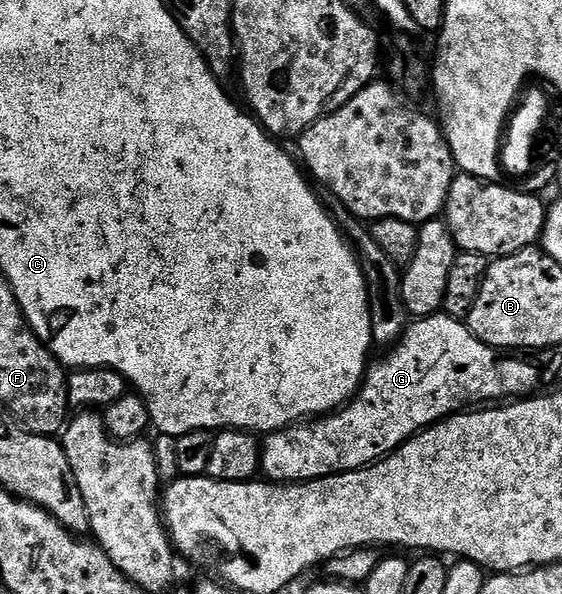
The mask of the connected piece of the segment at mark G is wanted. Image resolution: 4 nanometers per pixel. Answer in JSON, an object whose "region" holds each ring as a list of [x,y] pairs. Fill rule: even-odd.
{"region":[[[444,312],[410,321],[397,345],[386,354],[389,355],[378,362],[376,359],[365,371],[361,389],[352,402],[345,403],[340,410],[264,435],[260,473],[268,481],[278,484],[310,482],[332,474],[346,474],[349,470],[362,470],[365,466],[380,462],[427,426],[462,413],[466,408],[497,404],[502,400],[520,400],[532,395],[541,382],[540,372],[531,363],[524,362],[521,359],[524,357],[501,356],[505,358],[497,362],[498,351],[494,347],[476,338],[464,321],[450,318]]]}

